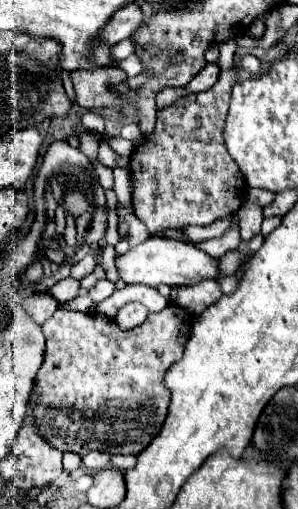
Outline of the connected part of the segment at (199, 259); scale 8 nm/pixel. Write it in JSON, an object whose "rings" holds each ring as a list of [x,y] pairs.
{"rings":[[[150,237],[144,243],[132,247],[126,255],[116,257],[116,267],[118,267],[118,275],[126,283],[144,283],[152,287],[158,287],[160,283],[166,283],[170,287],[174,285],[182,287],[218,277],[218,259],[210,257],[192,243],[168,239],[168,237]]]}

